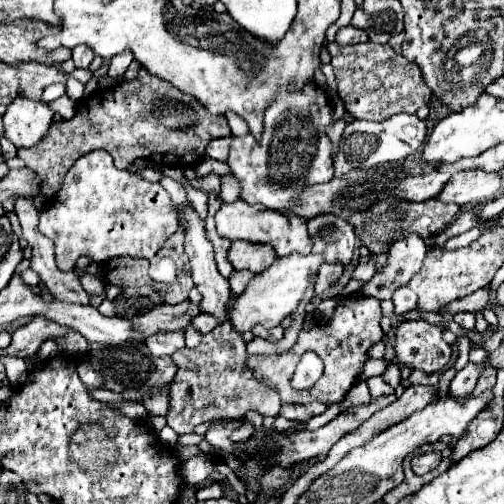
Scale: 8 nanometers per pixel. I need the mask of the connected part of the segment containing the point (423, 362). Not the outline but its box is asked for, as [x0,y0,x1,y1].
[396,321,450,373]

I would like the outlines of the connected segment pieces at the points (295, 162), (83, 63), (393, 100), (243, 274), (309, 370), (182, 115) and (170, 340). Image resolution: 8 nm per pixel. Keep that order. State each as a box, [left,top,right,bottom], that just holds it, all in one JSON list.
[[228,83,334,213],[72,45,94,69],[326,41,432,121],[230,271,254,295],[292,353,324,389],[18,67,230,195],[146,331,184,357]]

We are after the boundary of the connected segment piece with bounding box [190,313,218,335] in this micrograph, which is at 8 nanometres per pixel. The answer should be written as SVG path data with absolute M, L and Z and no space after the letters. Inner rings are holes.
M202 313L202 315L198 315L194 321L190 321L190 327L194 327L196 331L200 331L202 335L204 335L204 333L208 333L210 329L214 329L216 325L218 325L218 321L216 321L214 317L206 315L206 313Z

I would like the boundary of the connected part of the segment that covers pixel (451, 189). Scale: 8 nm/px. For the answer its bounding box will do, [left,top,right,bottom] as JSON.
[436,171,502,205]

